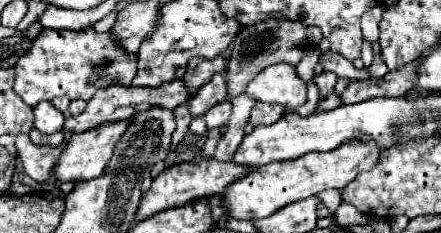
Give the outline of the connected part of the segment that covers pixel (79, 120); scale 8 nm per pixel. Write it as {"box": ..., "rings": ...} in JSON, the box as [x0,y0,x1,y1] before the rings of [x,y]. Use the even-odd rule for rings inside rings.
{"box":[63,81,187,133],"rings":[[[171,81],[163,83],[161,87],[123,87],[123,85],[111,85],[103,91],[97,91],[93,99],[87,103],[87,109],[77,117],[67,117],[63,131],[69,133],[83,133],[89,129],[95,129],[99,123],[109,121],[121,121],[137,115],[139,111],[147,111],[147,107],[167,107],[175,109],[177,105],[183,105],[187,101],[187,87],[183,81]]]}

